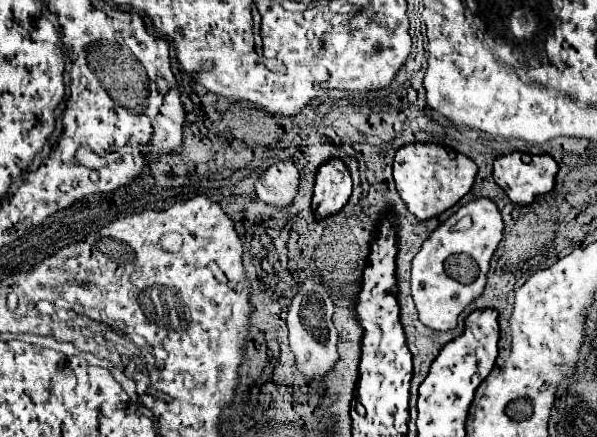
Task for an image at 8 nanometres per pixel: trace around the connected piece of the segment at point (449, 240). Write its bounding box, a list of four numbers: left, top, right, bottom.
[411,199,503,331]

